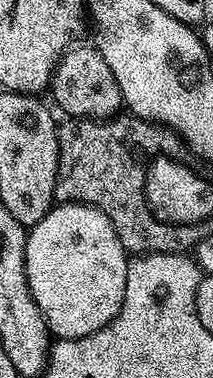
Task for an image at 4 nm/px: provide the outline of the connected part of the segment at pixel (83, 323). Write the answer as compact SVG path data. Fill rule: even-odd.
M56 203L41 222L34 224L27 234L25 274L29 290L52 333L89 336L105 327L123 305L128 259L129 253L121 246L113 222L104 212L87 204Z

